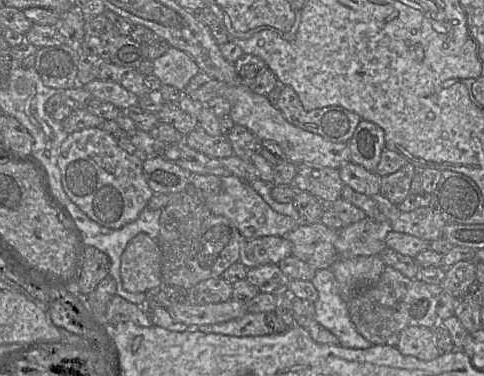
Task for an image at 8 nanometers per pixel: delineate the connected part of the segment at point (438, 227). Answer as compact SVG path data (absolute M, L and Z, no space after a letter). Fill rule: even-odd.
M434 206L418 207L409 212L401 212L390 222L391 230L433 241L443 237L446 225L445 214Z

